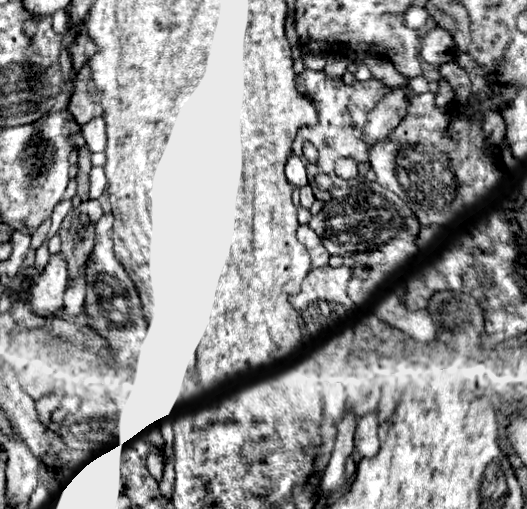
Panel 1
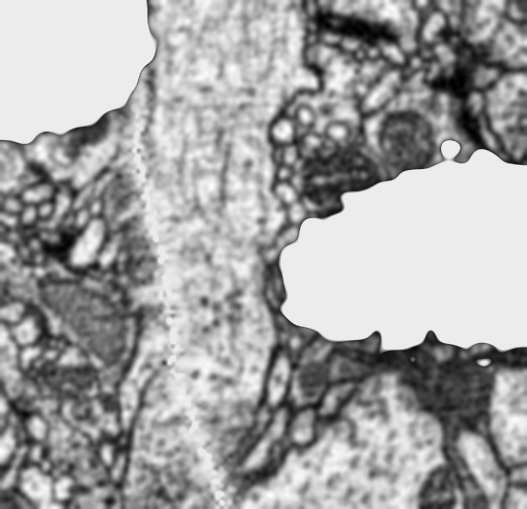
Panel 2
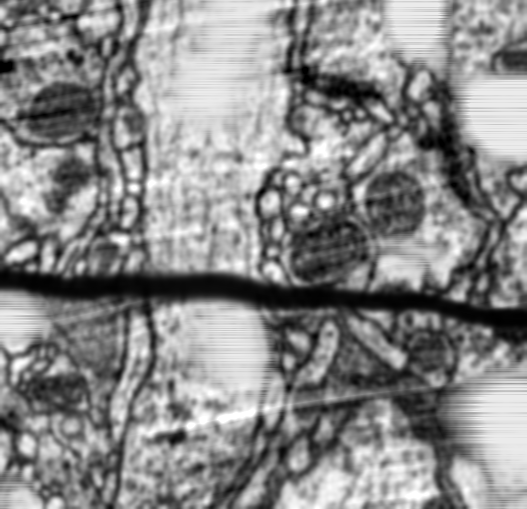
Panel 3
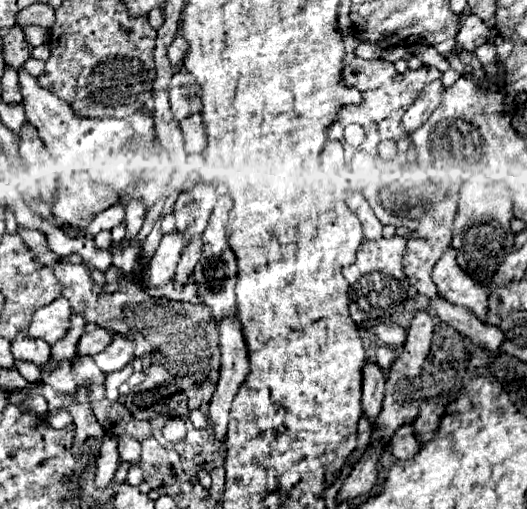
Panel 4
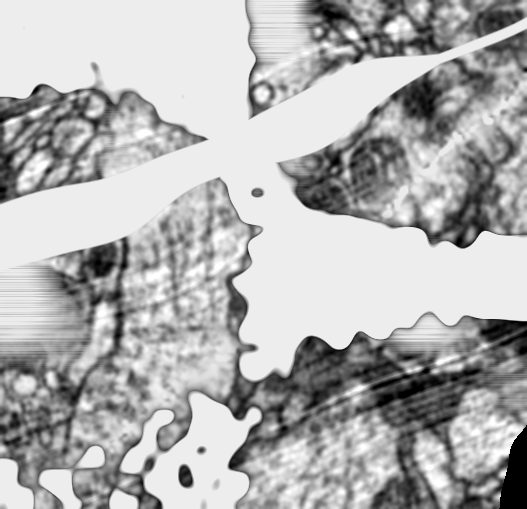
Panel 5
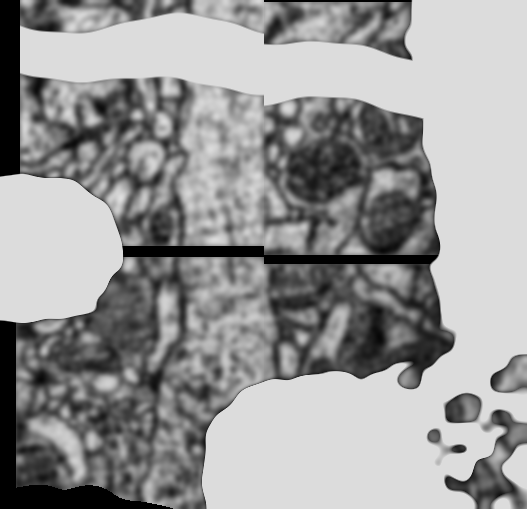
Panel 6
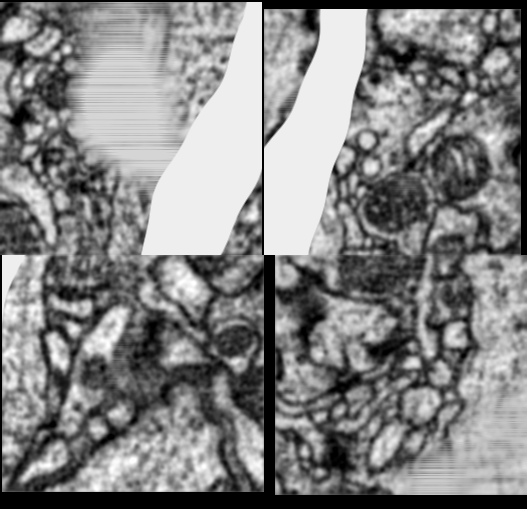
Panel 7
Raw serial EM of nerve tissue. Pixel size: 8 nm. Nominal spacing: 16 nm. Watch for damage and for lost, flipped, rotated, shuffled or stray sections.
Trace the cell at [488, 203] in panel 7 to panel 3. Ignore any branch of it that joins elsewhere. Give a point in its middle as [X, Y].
[410, 199]

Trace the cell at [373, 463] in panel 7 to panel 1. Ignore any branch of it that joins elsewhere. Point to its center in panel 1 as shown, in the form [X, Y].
[45, 298]

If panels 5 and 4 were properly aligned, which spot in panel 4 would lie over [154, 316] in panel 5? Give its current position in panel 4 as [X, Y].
[275, 318]

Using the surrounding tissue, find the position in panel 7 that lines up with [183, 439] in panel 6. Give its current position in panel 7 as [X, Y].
[139, 197]

